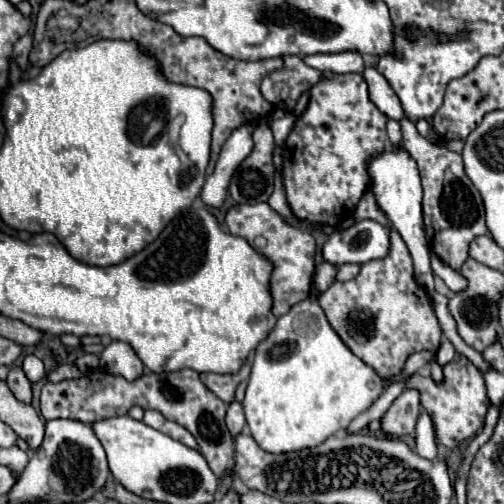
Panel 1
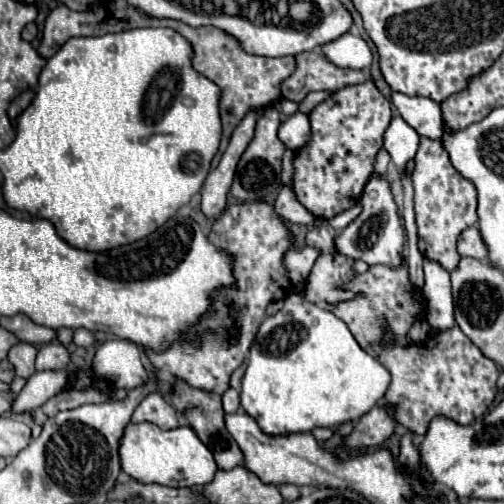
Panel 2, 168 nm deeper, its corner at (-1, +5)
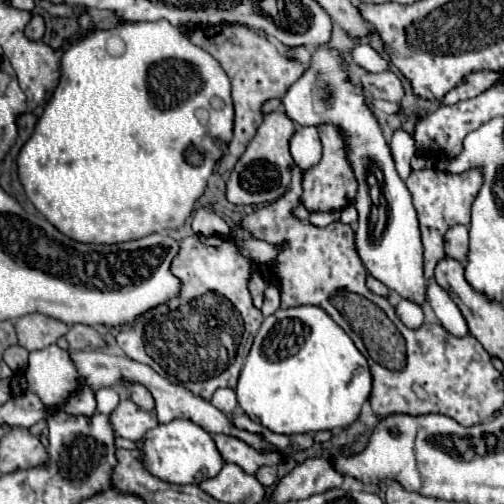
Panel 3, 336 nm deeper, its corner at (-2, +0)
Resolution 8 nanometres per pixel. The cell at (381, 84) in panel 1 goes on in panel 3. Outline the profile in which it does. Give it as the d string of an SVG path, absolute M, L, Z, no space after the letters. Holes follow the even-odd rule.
M477 72L477 74L469 76L465 84L453 88L453 90L441 100L441 106L451 106L451 104L457 104L457 102L461 102L461 100L479 96L479 94L485 92L489 86L493 86L493 82L495 82L499 76L501 76L501 72Z

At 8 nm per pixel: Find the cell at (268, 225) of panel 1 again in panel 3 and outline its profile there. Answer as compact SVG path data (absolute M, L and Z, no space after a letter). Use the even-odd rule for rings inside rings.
M199 234L181 240L181 252L171 264L171 272L183 282L181 296L145 312L117 336L117 344L131 360L151 366L205 400L211 400L217 388L235 388L247 356L245 342L263 320L249 292L249 280L257 268L239 252L239 242L233 236Z

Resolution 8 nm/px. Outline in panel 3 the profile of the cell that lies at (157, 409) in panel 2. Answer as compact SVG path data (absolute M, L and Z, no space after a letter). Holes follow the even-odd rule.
M123 400L115 412L111 412L111 424L117 436L137 442L147 430L155 428L157 416L153 412L143 412L135 402Z

